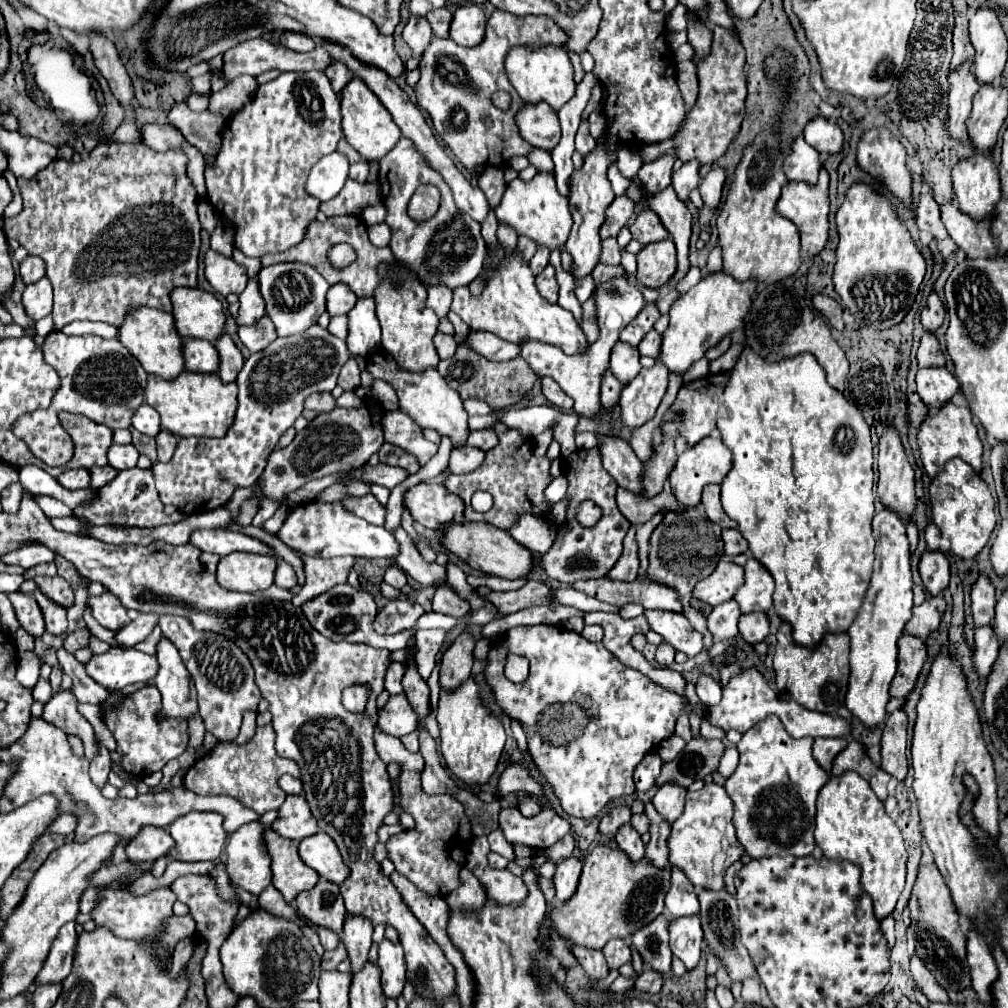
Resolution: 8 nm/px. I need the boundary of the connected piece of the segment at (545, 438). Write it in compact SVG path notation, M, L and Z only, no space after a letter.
M544 432L544 434L536 436L534 438L534 454L536 456L544 456L546 450L548 450L548 446L550 446L550 442L552 442L552 434L550 432Z

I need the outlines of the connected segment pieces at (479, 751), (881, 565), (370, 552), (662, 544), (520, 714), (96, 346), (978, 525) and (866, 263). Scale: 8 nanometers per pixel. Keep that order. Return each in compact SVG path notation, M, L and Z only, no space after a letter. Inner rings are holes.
M468 678L460 688L452 692L440 692L438 702L438 726L440 726L440 752L450 774L466 784L486 784L496 772L500 754L504 750L506 732L498 718L482 706L478 686Z
M882 510L874 516L872 522L874 540L876 540L876 562L874 574L870 580L870 590L866 592L862 610L858 618L848 630L850 636L850 678L848 678L848 692L846 692L846 708L864 724L864 728L876 728L886 720L886 704L890 700L888 688L896 674L896 656L898 656L898 638L904 632L904 624L912 616L912 572L910 572L910 552L908 552L908 538L906 538L906 524L890 510Z
M306 502L296 506L284 526L278 532L278 538L306 556L334 558L334 556L362 556L362 558L396 558L400 554L400 544L396 538L382 526L368 524L362 518L346 512L340 502Z
M698 504L694 508L682 508L682 510L668 512L662 518L662 522L656 526L656 530L652 532L652 538L650 538L648 576L650 576L650 580L664 584L678 592L678 598L684 609L683 613L688 619L691 619L689 621L691 626L703 635L706 650L713 645L712 635L707 629L706 618L690 606L690 590L696 586L696 582L706 578L706 574L710 574L710 570L714 570L714 564L718 564L718 560L722 556L720 530L722 528L718 524L714 524L706 518L702 506Z
M554 624L510 628L508 634L504 634L504 644L494 646L488 652L488 666L484 668L484 676L504 714L522 724L528 744L538 746L540 740L540 750L536 748L534 752L532 748L532 756L536 756L534 764L548 780L564 812L580 820L598 816L610 802L618 798L634 796L636 766L650 750L656 750L662 740L674 734L674 726L680 714L688 712L690 716L694 712L692 704L684 696L670 692L642 672L624 666L602 646L602 642L588 642L578 632L568 632ZM510 652L530 660L530 674L520 684L514 684L504 676L504 664Z
M50 332L42 344L42 352L44 360L62 378L62 386L52 402L54 410L88 416L96 424L104 424L112 430L130 426L134 410L144 402L148 374L142 364L118 342L118 338L104 340L98 336L66 336L62 332Z
M952 458L936 474L928 492L932 504L932 522L940 528L942 538L950 540L950 550L958 558L974 558L986 546L996 526L994 498L984 478L962 458Z
M854 184L836 212L838 248L834 288L858 326L882 332L898 326L910 312L926 272L926 262L908 230L898 222L888 198L866 184Z

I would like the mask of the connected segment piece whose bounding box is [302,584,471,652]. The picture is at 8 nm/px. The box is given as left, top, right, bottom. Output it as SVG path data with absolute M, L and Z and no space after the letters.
M338 584L334 586L332 590L320 594L318 598L312 598L308 602L302 604L302 610L306 614L306 618L310 620L310 624L320 632L324 634L326 638L330 640L346 640L346 642L366 642L370 646L378 646L378 648L386 648L390 652L394 650L400 650L400 648L406 648L410 638L422 630L422 628L442 628L442 630L450 630L452 626L456 626L458 622L464 622L467 624L468 616L470 615L471 610L461 619L446 616L446 614L438 614L438 612L426 612L418 618L416 626L410 628L410 630L404 630L404 632L398 632L398 634L376 634L374 628L372 628L372 622L374 622L374 616L376 616L376 602L374 598L366 592L366 590L354 590L352 586L348 584Z

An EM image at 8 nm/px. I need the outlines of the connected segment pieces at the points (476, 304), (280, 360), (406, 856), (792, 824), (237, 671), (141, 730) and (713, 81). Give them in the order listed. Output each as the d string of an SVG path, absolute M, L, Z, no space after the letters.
M514 252L510 258L502 258L498 270L488 272L488 286L482 296L474 298L468 290L468 286L454 290L454 302L452 312L456 312L472 330L488 330L508 342L518 344L522 338L528 340L540 340L552 346L558 346L562 352L574 356L574 354L586 354L588 352L588 340L582 332L582 328L574 322L574 316L564 310L558 304L546 302L536 286L534 286L534 274L528 268L528 262L522 262L518 252Z
M314 324L306 334L294 336L294 338L278 338L274 340L266 350L252 354L238 378L238 410L234 416L232 426L228 428L226 436L222 438L180 438L176 452L168 464L154 464L152 470L156 474L156 488L160 492L160 500L164 506L176 506L178 512L192 516L192 514L204 514L212 512L226 502L230 502L232 492L236 486L252 486L262 470L266 468L266 460L274 446L278 444L278 438L296 422L296 418L304 410L304 400L312 392L330 392L336 386L336 378L340 374L340 368L350 358L350 350L346 342L340 338L334 338L326 328Z
M376 730L376 752L384 762L398 762L400 776L398 776L398 790L400 802L398 806L412 814L416 820L416 828L410 832L400 832L386 840L388 860L394 862L396 872L406 876L418 890L426 892L428 896L446 896L448 892L460 886L458 872L464 866L466 854L474 840L472 826L468 816L464 814L464 806L452 794L436 794L428 796L422 790L420 774L424 768L424 760L420 754L412 754L404 748L398 738L390 738L386 734L378 734Z
M766 718L752 730L748 730L738 742L740 764L736 772L726 780L726 792L734 802L734 828L736 836L746 848L746 854L752 858L764 856L810 856L816 848L814 842L814 816L816 816L816 798L820 788L828 782L828 776L812 758L812 738L792 740L784 730L778 718Z
M160 616L158 624L162 628L162 636L178 648L188 672L192 674L194 686L198 690L200 716L206 724L206 730L212 732L220 742L234 740L238 736L244 712L256 712L262 698L258 686L254 684L254 670L250 660L246 654L242 654L242 650L238 650L238 646L226 642L226 638L218 634L196 632L190 622L186 622L186 618Z
M144 686L136 690L134 694L126 696L124 702L114 706L112 710L106 710L106 726L116 738L116 752L122 756L122 766L126 772L134 776L150 776L152 772L162 770L162 766L180 756L186 750L188 732L186 732L186 720L178 718L158 718L160 710L160 692L156 686Z
M718 28L718 46L712 46L712 52L706 56L706 62L698 66L698 80L700 80L700 94L696 106L688 114L688 120L682 132L666 142L642 144L639 149L642 162L652 162L662 152L670 148L678 150L678 158L682 162L698 160L700 164L708 164L718 160L728 144L740 130L744 118L744 98L746 98L746 76L744 76L744 48L734 32L726 28Z

